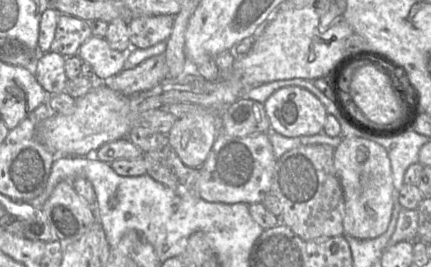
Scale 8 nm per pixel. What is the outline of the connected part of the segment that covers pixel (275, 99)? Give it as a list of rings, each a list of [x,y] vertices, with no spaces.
[[[287,86],[275,91],[264,103],[270,131],[285,137],[312,136],[323,132],[327,111],[310,91]]]

